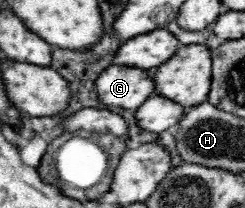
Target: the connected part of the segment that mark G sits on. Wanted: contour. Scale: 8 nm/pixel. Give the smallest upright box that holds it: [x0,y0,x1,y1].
[93,66,153,111]

